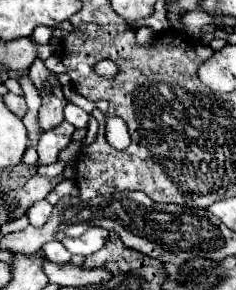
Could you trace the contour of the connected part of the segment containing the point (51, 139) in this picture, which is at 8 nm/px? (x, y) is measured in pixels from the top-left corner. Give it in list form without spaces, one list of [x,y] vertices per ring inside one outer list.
[[[62,122],[60,126],[56,126],[54,130],[48,130],[40,136],[40,142],[36,146],[38,150],[38,162],[36,166],[46,166],[46,164],[54,164],[58,160],[58,154],[64,146],[70,144],[72,140],[72,132],[76,128],[70,122]]]

